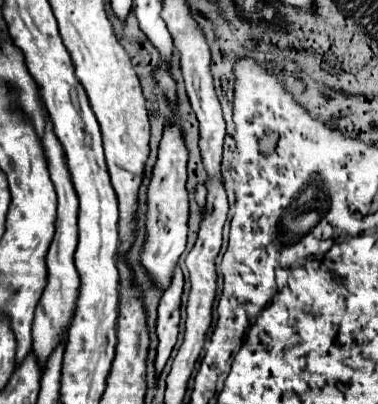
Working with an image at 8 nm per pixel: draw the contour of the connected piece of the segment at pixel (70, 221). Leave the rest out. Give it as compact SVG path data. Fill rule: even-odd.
M46 117L46 135L44 135L44 151L48 155L48 169L52 183L58 193L58 219L56 219L56 235L48 251L48 285L42 293L42 299L36 307L36 319L32 327L32 349L38 353L38 361L42 361L42 371L46 369L46 361L50 353L56 349L58 343L66 341L66 325L70 325L70 317L74 317L74 305L78 299L78 289L80 289L80 277L74 267L74 251L76 251L76 241L78 241L78 197L70 181L70 173L66 169L66 161L62 155L62 147L52 131L52 123Z

